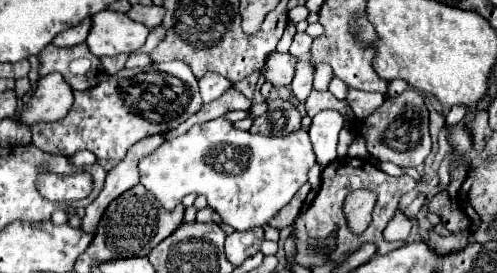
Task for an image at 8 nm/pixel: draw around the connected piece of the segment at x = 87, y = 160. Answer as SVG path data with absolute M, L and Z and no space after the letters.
M82 150L82 152L76 152L74 156L70 156L68 160L70 160L70 164L72 164L74 168L82 168L82 166L94 164L94 162L97 161L97 158L92 152L88 152L88 150Z

